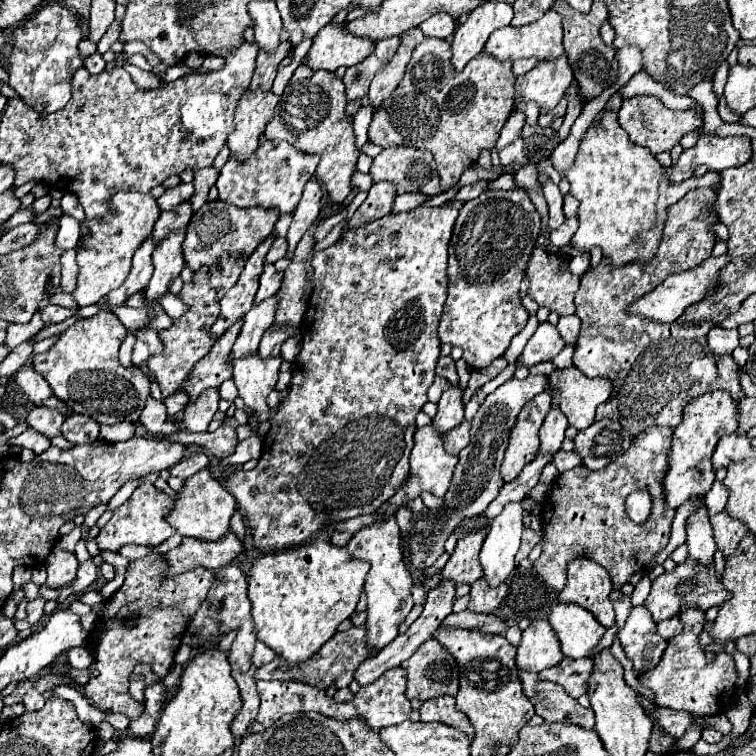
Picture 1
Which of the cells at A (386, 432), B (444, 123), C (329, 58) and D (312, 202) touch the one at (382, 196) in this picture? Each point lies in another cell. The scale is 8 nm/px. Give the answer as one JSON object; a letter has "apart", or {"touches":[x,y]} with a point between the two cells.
{"A":{"touches":[368,221]},"B":"apart","C":"apart","D":"apart"}

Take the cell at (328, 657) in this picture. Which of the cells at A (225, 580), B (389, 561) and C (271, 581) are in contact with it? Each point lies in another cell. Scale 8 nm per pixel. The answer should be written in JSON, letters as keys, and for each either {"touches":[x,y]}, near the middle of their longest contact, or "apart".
{"A":{"touches":[253,676]},"B":{"touches":[366,639]},"C":{"touches":[309,656]}}

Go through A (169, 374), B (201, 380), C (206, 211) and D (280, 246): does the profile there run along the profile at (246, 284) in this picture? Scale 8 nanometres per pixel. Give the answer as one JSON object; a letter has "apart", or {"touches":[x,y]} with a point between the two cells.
{"A":{"touches":[223,297]},"B":{"touches":[228,327]},"C":{"touches":[259,244]},"D":{"touches":[269,249]}}

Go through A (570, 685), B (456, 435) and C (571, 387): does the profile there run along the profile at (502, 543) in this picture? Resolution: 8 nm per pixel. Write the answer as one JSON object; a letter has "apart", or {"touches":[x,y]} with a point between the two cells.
{"A":"apart","B":"apart","C":"apart"}

